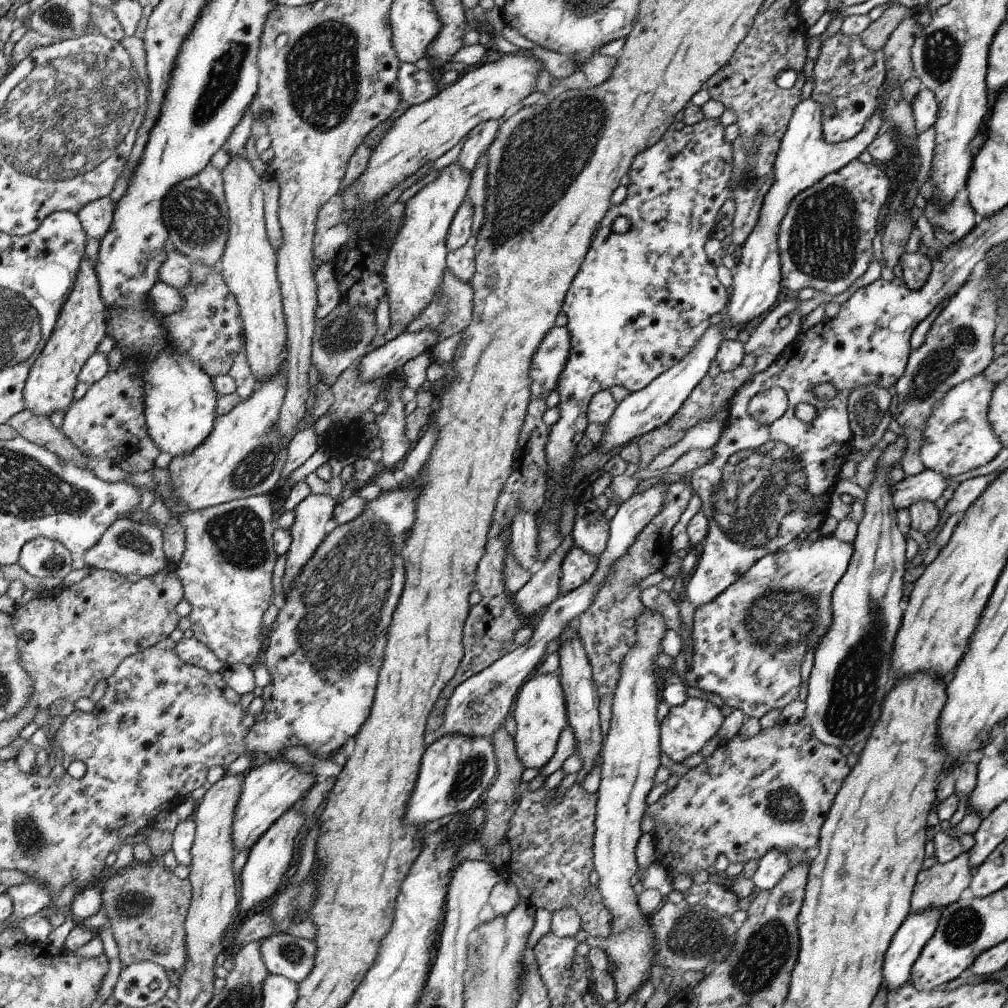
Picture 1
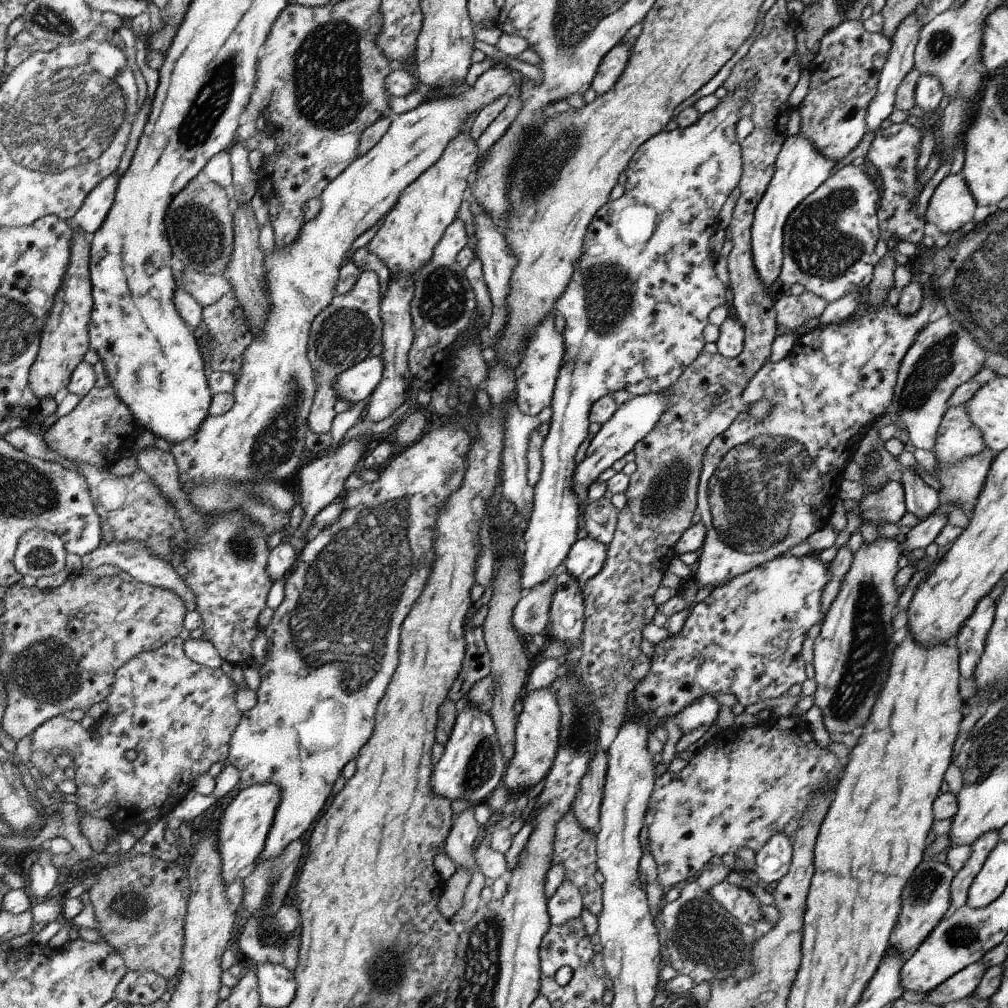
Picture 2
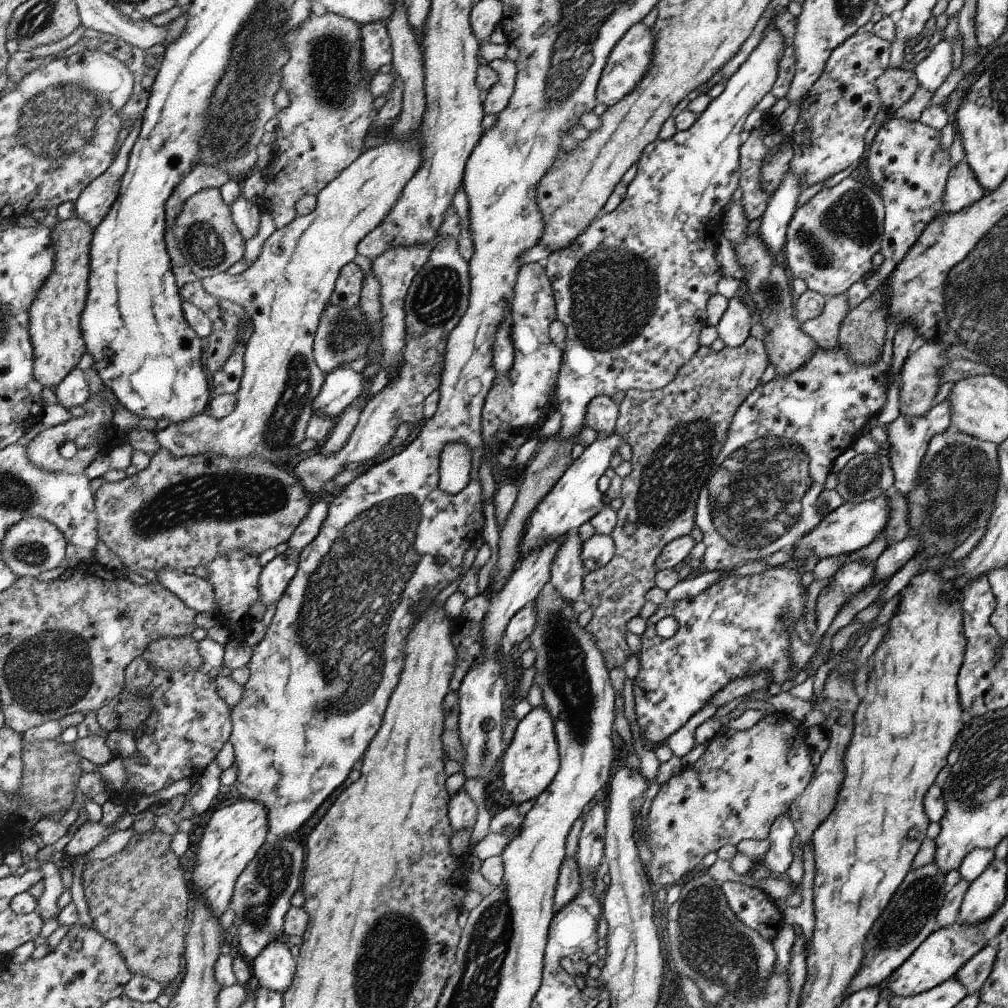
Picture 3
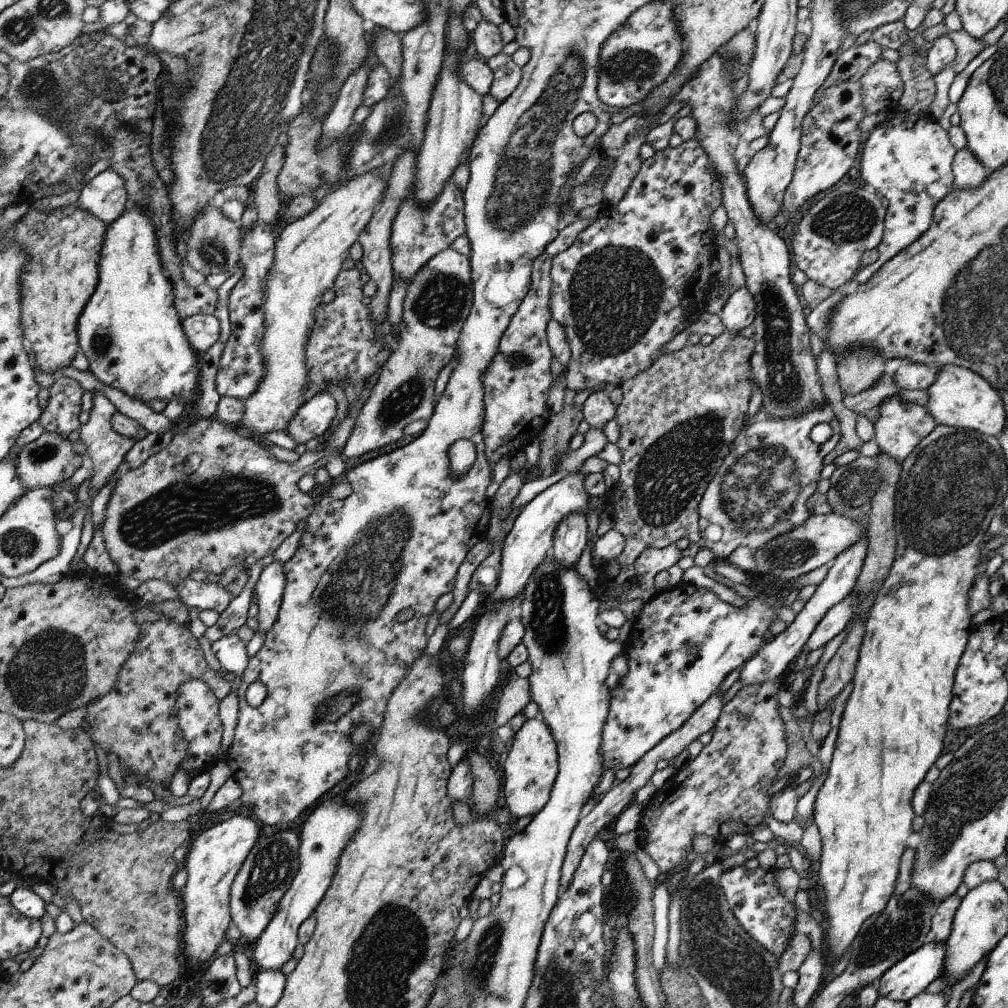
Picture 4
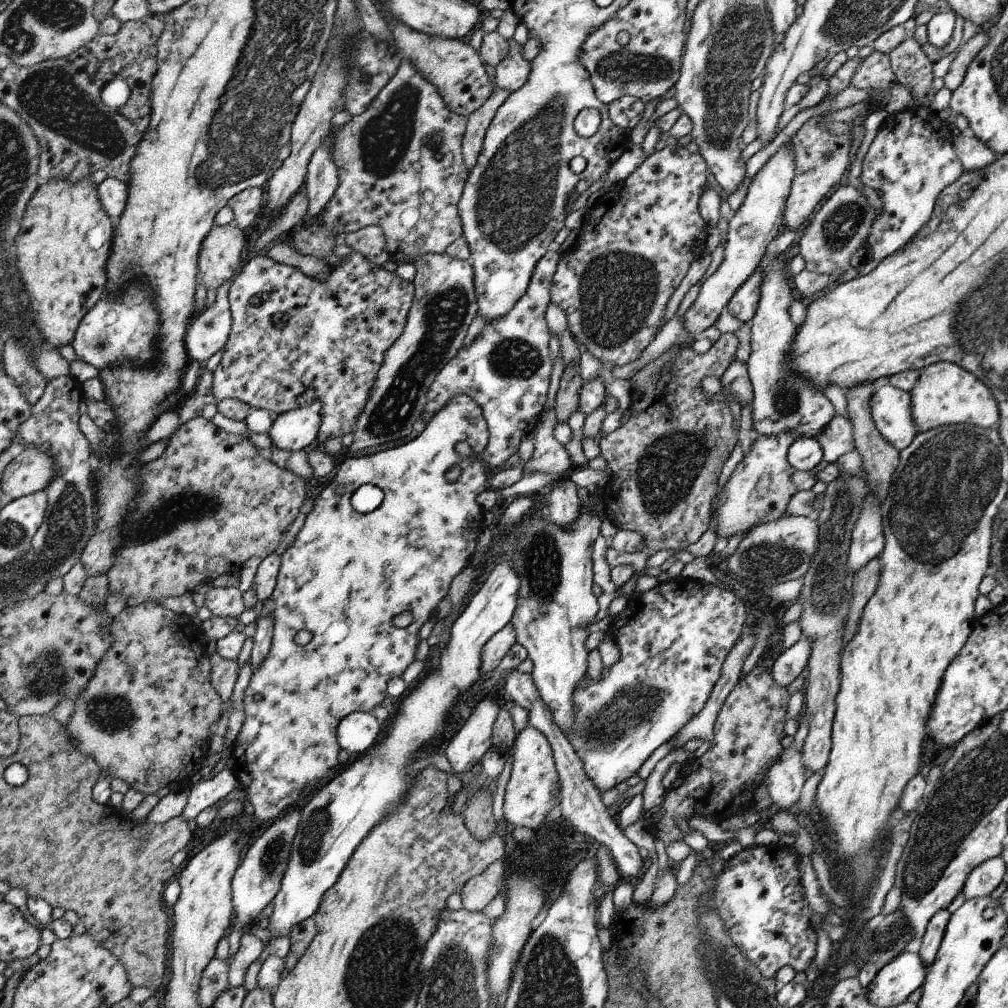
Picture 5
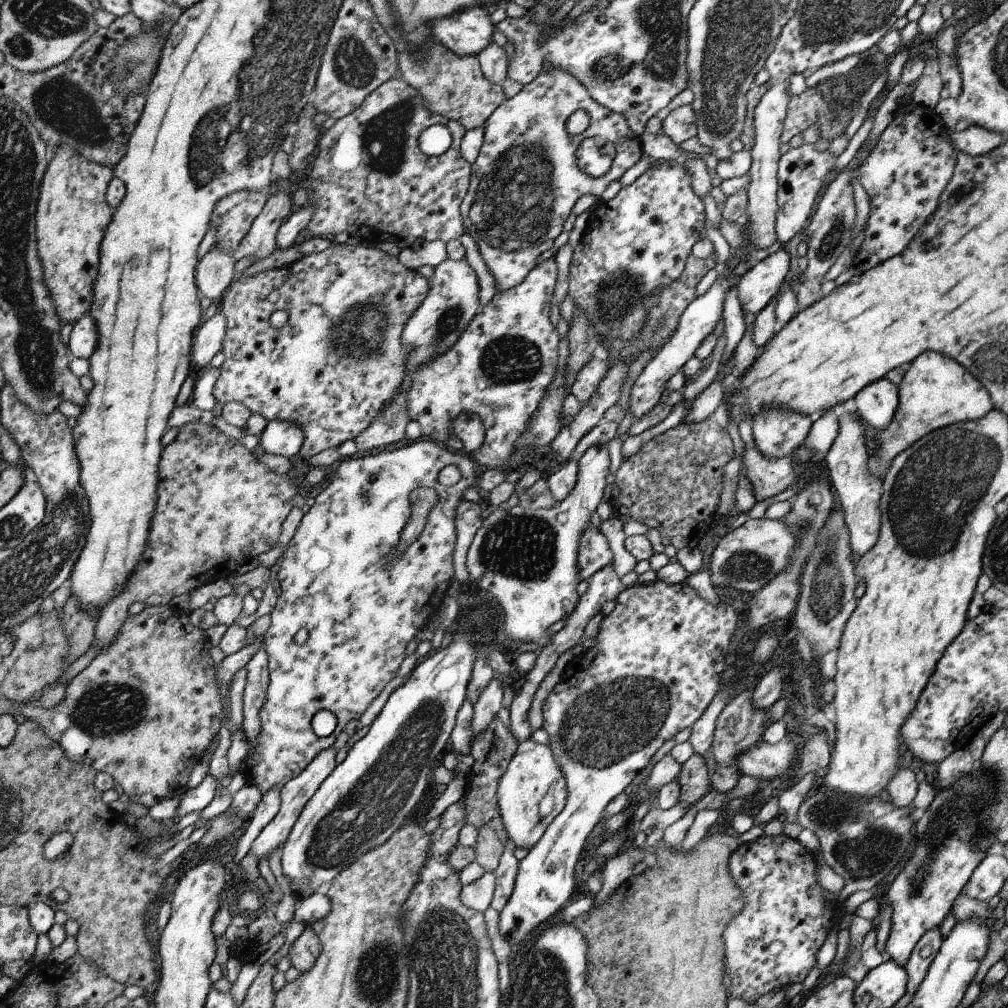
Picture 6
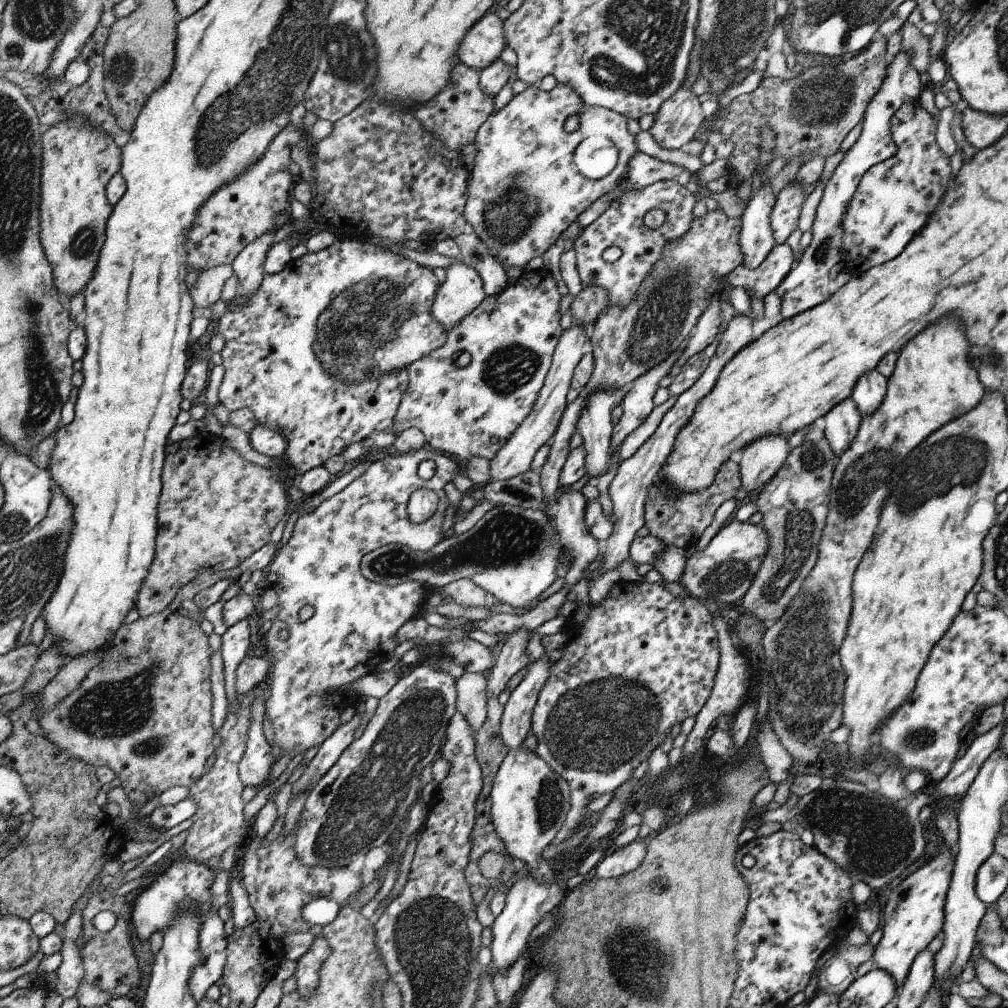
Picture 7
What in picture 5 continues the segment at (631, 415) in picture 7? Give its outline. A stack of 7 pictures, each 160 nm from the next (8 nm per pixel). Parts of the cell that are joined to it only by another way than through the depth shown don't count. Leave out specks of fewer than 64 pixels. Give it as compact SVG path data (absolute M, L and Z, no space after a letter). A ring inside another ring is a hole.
M789 142L769 158L754 178L740 208L729 218L724 259L702 284L697 299L683 315L685 331L692 339L698 340L698 334L715 324L732 295L758 268L768 244L783 232L783 214L794 175L795 162Z

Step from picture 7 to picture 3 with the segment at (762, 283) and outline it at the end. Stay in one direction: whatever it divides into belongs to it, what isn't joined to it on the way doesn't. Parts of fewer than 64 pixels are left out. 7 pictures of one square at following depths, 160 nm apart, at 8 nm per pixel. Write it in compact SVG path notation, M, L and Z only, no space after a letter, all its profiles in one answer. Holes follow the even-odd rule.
M736 295L729 300L728 308L715 327L725 346L736 348L751 336L752 326L754 326L753 312L743 298Z

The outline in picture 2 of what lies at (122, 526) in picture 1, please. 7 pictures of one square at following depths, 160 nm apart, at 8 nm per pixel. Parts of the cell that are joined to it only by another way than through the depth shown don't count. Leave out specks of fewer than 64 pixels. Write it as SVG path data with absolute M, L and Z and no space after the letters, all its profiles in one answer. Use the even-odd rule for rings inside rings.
M136 541L127 543L102 543L90 555L82 557L82 564L83 568L87 569L96 568L101 564L112 564L112 566L118 566L121 571L128 572L137 582L170 589L184 600L187 611L195 611L199 603L194 591L187 585L185 578L176 573L170 562L162 557L156 557L143 543L137 543Z

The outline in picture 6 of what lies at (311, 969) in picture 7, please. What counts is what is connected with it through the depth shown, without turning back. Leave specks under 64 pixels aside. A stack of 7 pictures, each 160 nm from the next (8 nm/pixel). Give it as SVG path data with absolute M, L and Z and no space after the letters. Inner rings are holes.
M307 926L304 932L293 942L288 956L292 968L300 974L307 973L316 962L317 956L322 952L323 944L318 935Z

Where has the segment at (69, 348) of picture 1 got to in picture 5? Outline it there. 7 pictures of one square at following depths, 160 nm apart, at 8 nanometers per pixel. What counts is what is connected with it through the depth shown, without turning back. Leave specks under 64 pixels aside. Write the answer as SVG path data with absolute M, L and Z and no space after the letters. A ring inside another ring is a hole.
M85 176L76 182L70 182L64 179L50 179L45 181L44 186L35 192L34 198L30 202L30 206L23 218L23 227L21 228L19 238L15 240L15 248L17 252L17 269L19 277L25 284L25 291L31 302L31 313L34 312L33 321L41 332L41 338L59 350L60 346L70 344L75 338L75 332L79 328L79 324L83 320L83 316L95 306L96 302L102 298L104 290L106 290L106 260L110 254L110 246L112 246L112 224L110 224L110 216L99 197L99 185L90 181L90 176Z

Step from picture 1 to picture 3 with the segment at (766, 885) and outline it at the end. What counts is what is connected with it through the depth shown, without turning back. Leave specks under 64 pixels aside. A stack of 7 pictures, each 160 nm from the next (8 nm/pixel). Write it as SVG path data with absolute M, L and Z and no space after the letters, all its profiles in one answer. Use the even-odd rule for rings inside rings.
M787 812L782 813L772 823L769 832L770 850L759 861L770 868L773 876L786 875L786 870L792 862L792 838L796 833L795 823Z

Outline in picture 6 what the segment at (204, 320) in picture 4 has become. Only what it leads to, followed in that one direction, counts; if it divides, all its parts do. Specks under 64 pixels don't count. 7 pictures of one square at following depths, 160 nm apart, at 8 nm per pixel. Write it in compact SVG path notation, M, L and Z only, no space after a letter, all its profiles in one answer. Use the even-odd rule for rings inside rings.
M220 311L200 325L195 336L195 346L192 347L192 362L199 372L209 368L210 360L221 352L225 332L226 321Z

